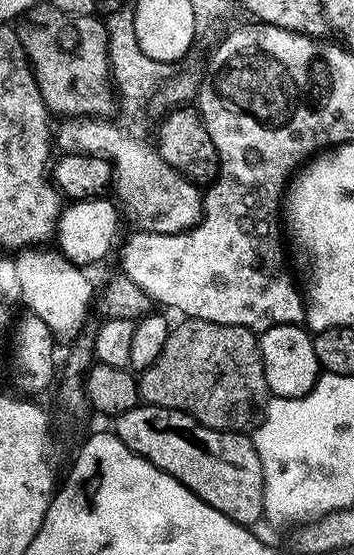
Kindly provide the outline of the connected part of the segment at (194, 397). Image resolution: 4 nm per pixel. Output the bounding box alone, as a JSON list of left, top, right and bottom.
[145,319,268,433]

